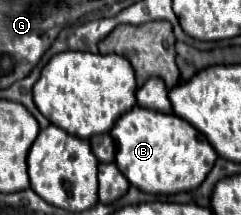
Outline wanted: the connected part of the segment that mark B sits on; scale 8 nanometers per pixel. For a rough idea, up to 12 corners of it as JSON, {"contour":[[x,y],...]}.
{"contour":[[142,106],[110,130],[118,170],[150,194],[198,188],[214,148]]}

